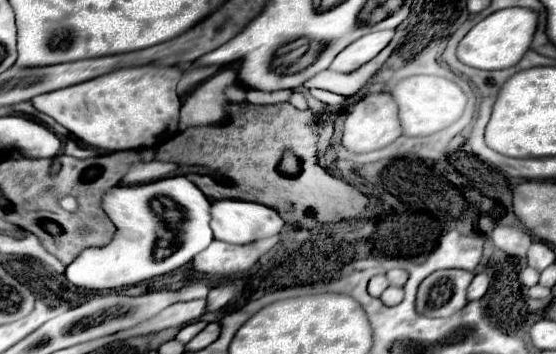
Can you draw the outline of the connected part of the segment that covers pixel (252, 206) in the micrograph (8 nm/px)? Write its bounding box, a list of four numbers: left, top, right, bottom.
[210,199,284,245]

